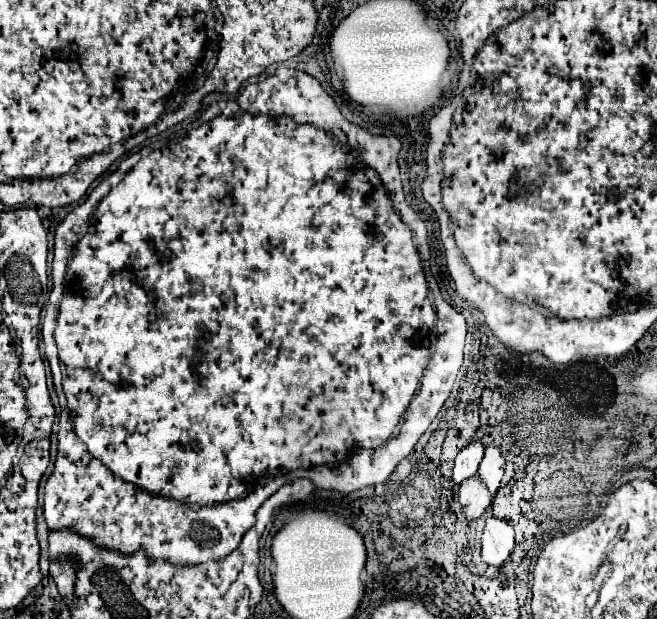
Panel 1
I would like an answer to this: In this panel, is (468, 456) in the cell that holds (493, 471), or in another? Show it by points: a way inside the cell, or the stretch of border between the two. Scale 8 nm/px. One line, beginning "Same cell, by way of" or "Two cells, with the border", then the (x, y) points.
Two cells, with the border (477, 474), (477, 471), (479, 470), (480, 460), (483, 459), (486, 444)

